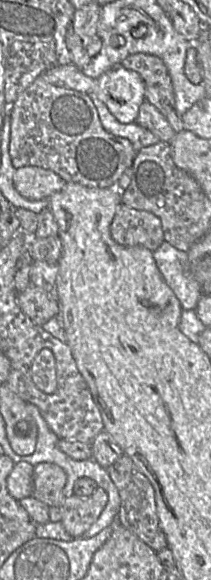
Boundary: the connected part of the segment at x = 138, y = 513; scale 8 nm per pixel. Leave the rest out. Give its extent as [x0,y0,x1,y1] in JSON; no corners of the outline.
[107,454,167,552]

